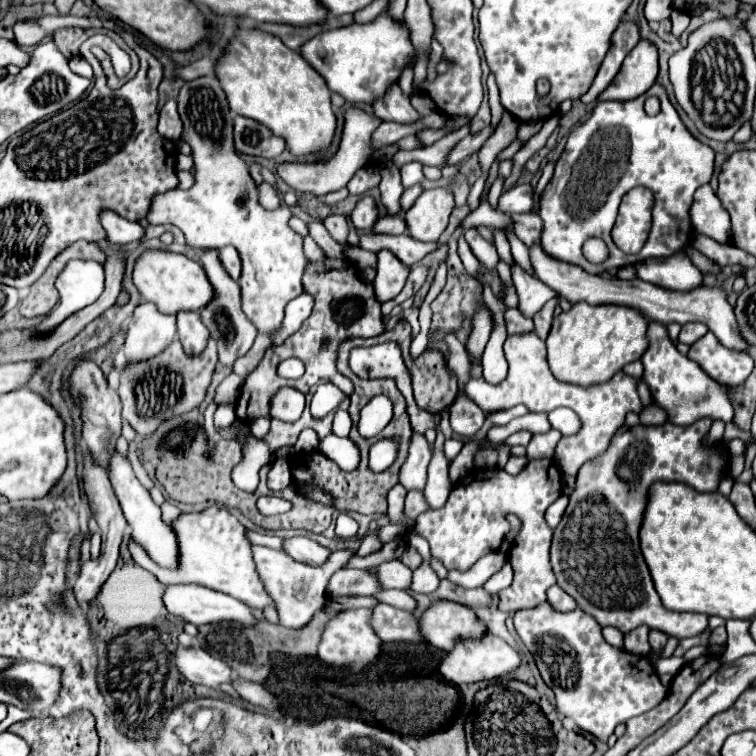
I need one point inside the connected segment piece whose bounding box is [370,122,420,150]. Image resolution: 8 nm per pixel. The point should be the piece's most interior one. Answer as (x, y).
(387, 133)

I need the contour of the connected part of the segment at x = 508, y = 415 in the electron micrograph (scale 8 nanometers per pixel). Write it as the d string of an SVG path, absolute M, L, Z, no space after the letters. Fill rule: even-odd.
M520 404L520 406L508 408L508 410L498 410L498 412L492 412L492 414L488 414L486 418L488 418L494 426L506 426L510 420L514 420L514 418L518 418L518 416L524 416L524 414L528 414L528 408Z

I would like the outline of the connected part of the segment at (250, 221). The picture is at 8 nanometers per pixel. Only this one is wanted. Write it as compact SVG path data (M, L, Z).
M202 76L186 82L180 88L178 114L184 122L182 140L188 142L194 152L196 184L184 192L170 190L156 196L148 222L178 226L186 236L186 244L196 250L220 250L224 246L234 246L238 250L242 260L242 312L258 330L252 348L234 364L234 372L246 378L274 344L274 332L282 328L284 306L304 292L302 276L308 262L302 252L304 238L288 226L292 214L286 204L274 212L260 206L258 188L248 176L248 164L238 158L234 150L232 116L216 76Z

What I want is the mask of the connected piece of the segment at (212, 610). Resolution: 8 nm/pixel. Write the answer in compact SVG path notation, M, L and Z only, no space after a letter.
M178 584L178 586L168 586L166 588L166 594L164 594L164 604L168 608L170 614L174 616L180 616L184 618L186 622L192 622L196 626L202 626L202 624L214 624L214 622L238 622L242 624L244 628L256 628L258 624L258 618L252 614L252 610L228 596L228 594L222 594L222 592L216 592L216 590L210 590L210 588L204 588L204 586L198 586L198 584Z

